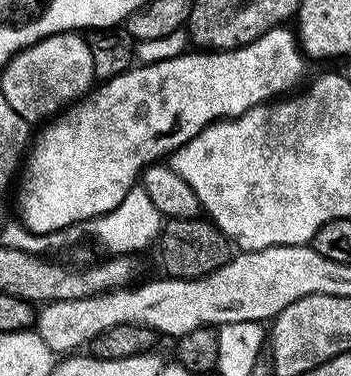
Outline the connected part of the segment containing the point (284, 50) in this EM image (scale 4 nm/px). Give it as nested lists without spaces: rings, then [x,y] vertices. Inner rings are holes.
[[[283,25],[273,27],[272,30],[268,33],[264,33],[256,41],[252,41],[248,45],[237,47],[231,51],[194,49],[189,53],[183,53],[172,57],[170,60],[160,61],[159,63],[143,63],[141,65],[131,66],[130,69],[124,73],[99,82],[85,98],[66,107],[57,117],[51,118],[49,122],[42,127],[44,128],[42,136],[40,136],[38,140],[36,140],[37,138],[33,140],[32,146],[28,151],[28,158],[24,163],[24,170],[20,175],[20,182],[16,187],[16,195],[18,191],[18,211],[22,214],[21,226],[29,231],[34,231],[36,234],[51,235],[56,231],[63,231],[68,227],[82,225],[89,220],[94,220],[100,215],[108,214],[109,211],[116,209],[116,207],[120,205],[125,195],[139,182],[142,172],[145,171],[147,167],[173,155],[178,148],[183,147],[189,139],[199,135],[201,131],[210,126],[210,124],[224,119],[234,119],[237,115],[244,114],[248,109],[259,107],[262,103],[277,100],[283,93],[293,92],[295,88],[299,86],[297,83],[301,81],[302,74],[306,71],[306,63],[308,64],[307,56],[298,45],[295,32],[291,30],[289,26]]]

